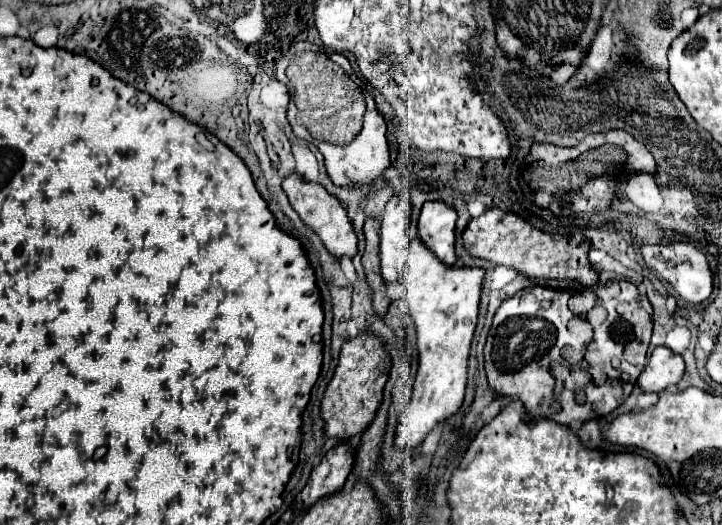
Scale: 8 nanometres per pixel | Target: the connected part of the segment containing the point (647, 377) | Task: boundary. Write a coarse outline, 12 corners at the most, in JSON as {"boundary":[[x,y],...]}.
{"boundary":[[656,347],[638,385],[660,393],[684,375],[684,359]]}

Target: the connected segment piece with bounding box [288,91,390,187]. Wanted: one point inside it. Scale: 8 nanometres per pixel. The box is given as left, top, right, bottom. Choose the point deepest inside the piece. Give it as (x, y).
(366, 156)

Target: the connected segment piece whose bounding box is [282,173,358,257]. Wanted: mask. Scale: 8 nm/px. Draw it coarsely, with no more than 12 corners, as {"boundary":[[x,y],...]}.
{"boundary":[[298,173],[284,179],[300,219],[336,255],[356,255],[342,203]]}

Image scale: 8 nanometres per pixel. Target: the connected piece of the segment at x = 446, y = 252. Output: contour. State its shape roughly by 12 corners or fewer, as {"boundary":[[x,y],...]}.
{"boundary":[[444,201],[424,203],[420,239],[446,265],[454,251],[458,213]]}

